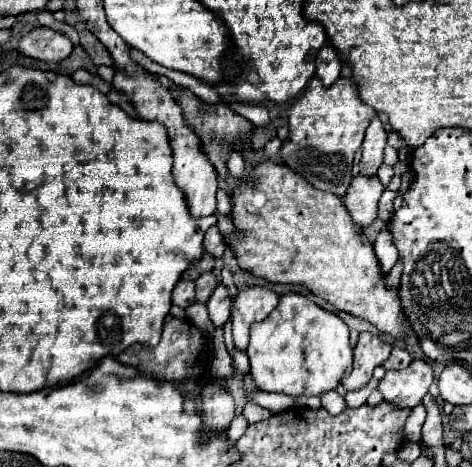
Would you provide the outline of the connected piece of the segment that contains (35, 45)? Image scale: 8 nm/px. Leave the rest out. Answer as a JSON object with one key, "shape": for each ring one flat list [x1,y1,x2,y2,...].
{"shape":[[42,26,34,28,20,40,18,52,44,62,60,62,72,54,72,48,74,46,66,36,54,32,52,28]]}

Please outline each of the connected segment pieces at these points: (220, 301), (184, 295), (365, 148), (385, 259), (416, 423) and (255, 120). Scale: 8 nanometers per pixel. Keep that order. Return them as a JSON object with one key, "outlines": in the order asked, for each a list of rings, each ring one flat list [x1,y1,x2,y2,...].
{"outlines":[[[218,280,216,288,212,290,212,294,210,294,208,302,206,302,210,320,214,322,214,326,224,326,228,322,230,306,232,306,232,298,228,294,228,286,222,280]],[[180,280,172,290,172,304,180,306,180,308,186,308,192,302,194,302,194,282]],[[372,120,364,142,362,142,362,160,360,160,360,174,364,176,374,176,376,170,382,164,384,156,384,146,386,146,386,130,381,120]],[[384,226,378,236,376,236,376,242,374,242,374,250,376,250,376,256,380,260,380,266,382,270,388,274,390,268,396,264,398,260,398,250,396,250,396,244,394,244,394,238,392,238,392,232,388,226]],[[418,404,418,406,412,410,412,414,410,414,408,422,406,422,406,428,404,428,406,440,418,442,418,438,420,438,420,428,422,428,422,424,424,424,424,418,426,418,426,408,424,408,424,404]],[[235,101,226,104,228,104,228,106,230,106,237,114,244,116,256,126,266,126,271,122,269,113,264,107,257,105,247,106,247,104]]]}

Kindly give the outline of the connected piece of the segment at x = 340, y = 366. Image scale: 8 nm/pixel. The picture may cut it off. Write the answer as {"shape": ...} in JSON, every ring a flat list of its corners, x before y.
{"shape":[[298,292,280,296,276,310,266,320,252,324,246,352,252,378,260,390,288,396,320,396,334,390,342,374,352,366,346,322]]}

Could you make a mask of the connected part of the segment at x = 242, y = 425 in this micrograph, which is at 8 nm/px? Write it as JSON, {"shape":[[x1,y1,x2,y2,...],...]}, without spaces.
{"shape":[[235,416,228,429,228,438,231,443,235,443,244,434,249,426,248,421,242,416]]}

